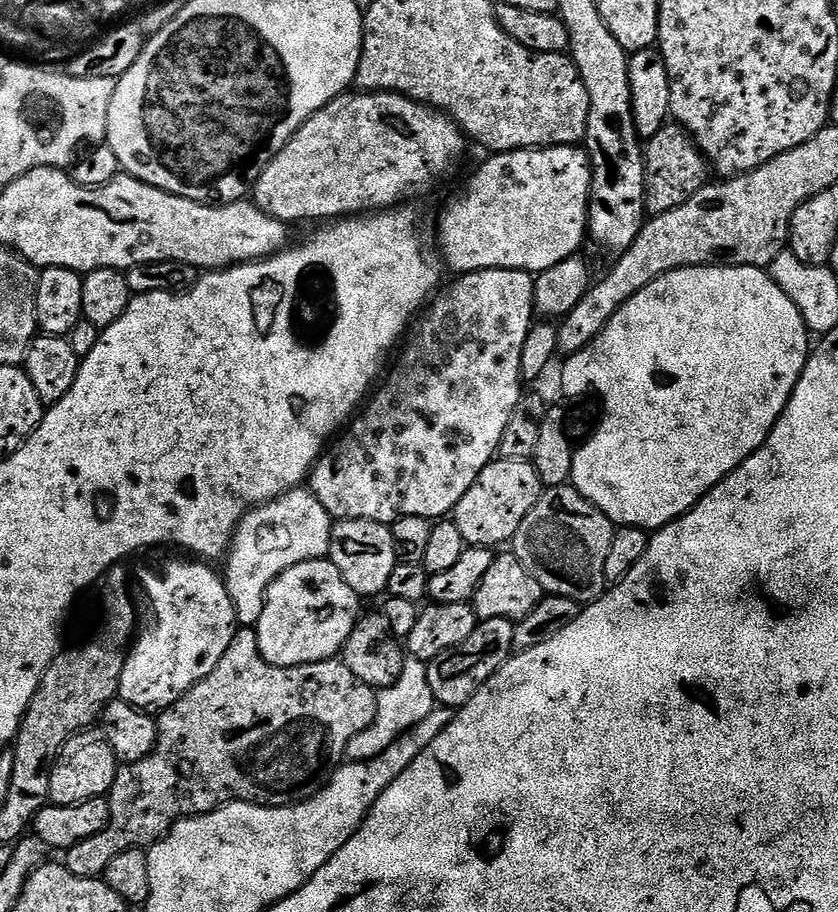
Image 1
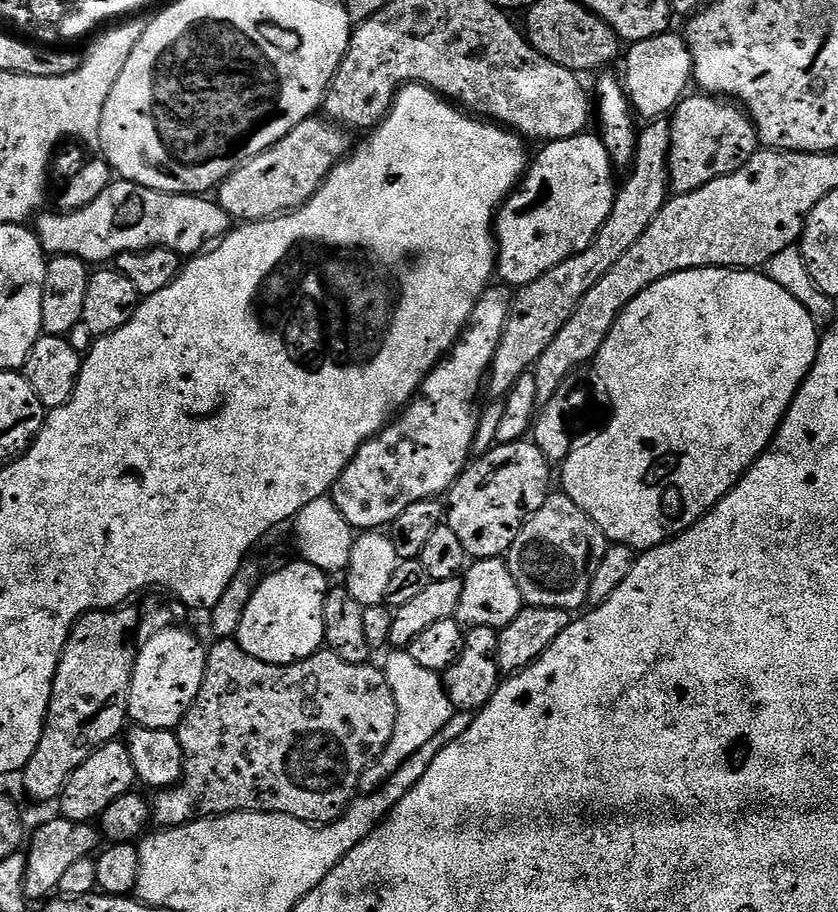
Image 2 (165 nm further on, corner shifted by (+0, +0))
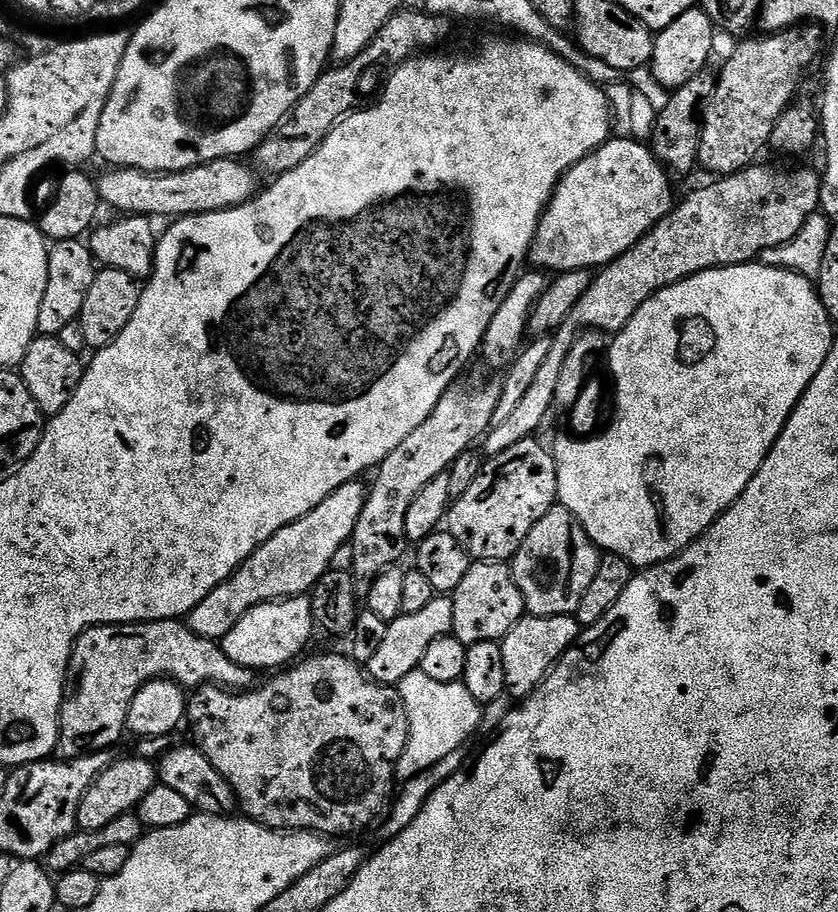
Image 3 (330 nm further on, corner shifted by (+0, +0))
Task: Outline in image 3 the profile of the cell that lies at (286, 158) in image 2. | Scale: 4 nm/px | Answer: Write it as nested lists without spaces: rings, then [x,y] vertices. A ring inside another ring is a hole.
[[[229,158],[199,164],[181,172],[143,172],[137,168],[113,167],[98,176],[96,189],[100,191],[101,201],[107,207],[109,204],[117,208],[117,213],[125,216],[179,218],[207,212],[225,212],[234,206],[242,206],[258,191],[257,173],[244,163],[243,159]]]

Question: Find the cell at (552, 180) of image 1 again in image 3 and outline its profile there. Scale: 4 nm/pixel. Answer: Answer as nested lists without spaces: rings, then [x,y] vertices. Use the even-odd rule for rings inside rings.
[[[610,138],[601,148],[594,150],[586,158],[582,158],[582,162],[578,162],[573,168],[558,182],[558,186],[554,190],[552,199],[548,202],[548,207],[540,216],[540,221],[536,227],[536,233],[532,239],[532,250],[530,260],[537,269],[543,270],[548,274],[559,274],[561,272],[583,272],[585,270],[599,270],[605,264],[610,264],[617,260],[619,256],[625,256],[627,252],[636,245],[639,240],[657,224],[658,221],[666,219],[674,207],[674,199],[672,200],[672,184],[670,173],[659,160],[656,159],[655,152],[647,143],[633,140],[631,138]]]

